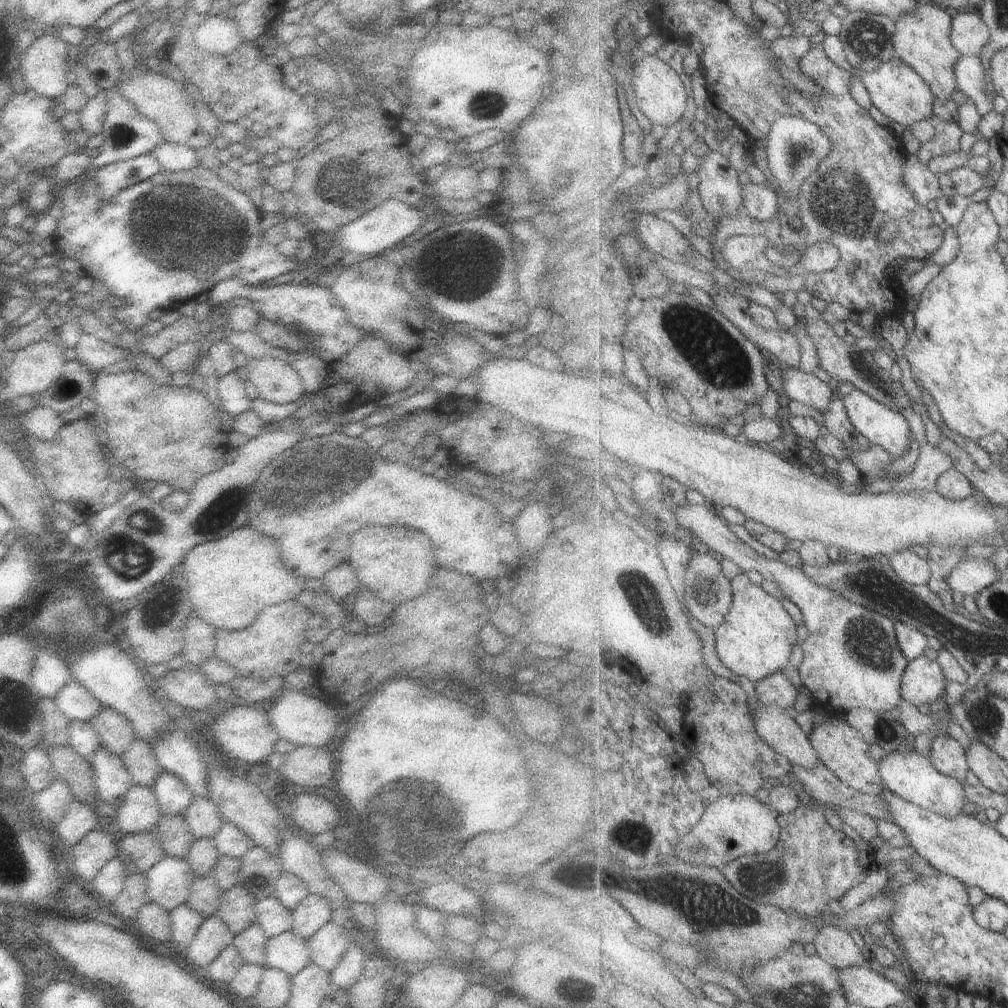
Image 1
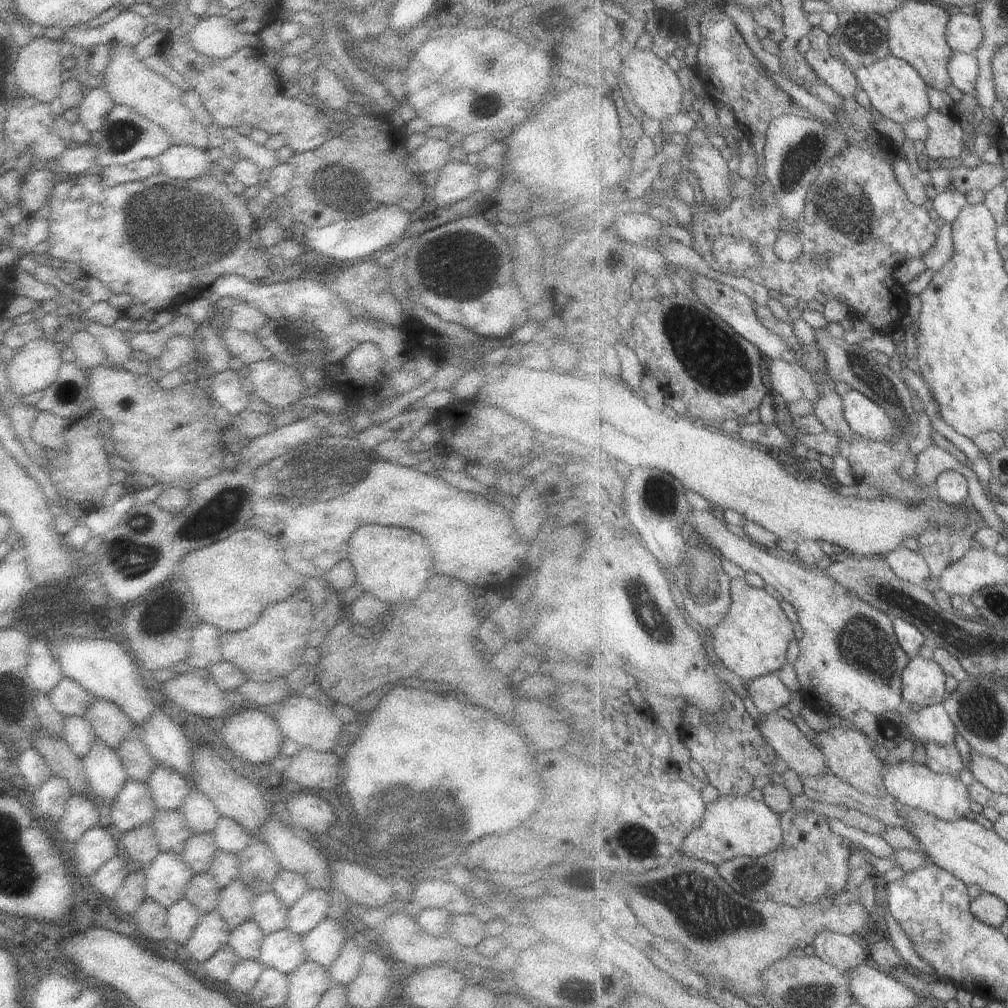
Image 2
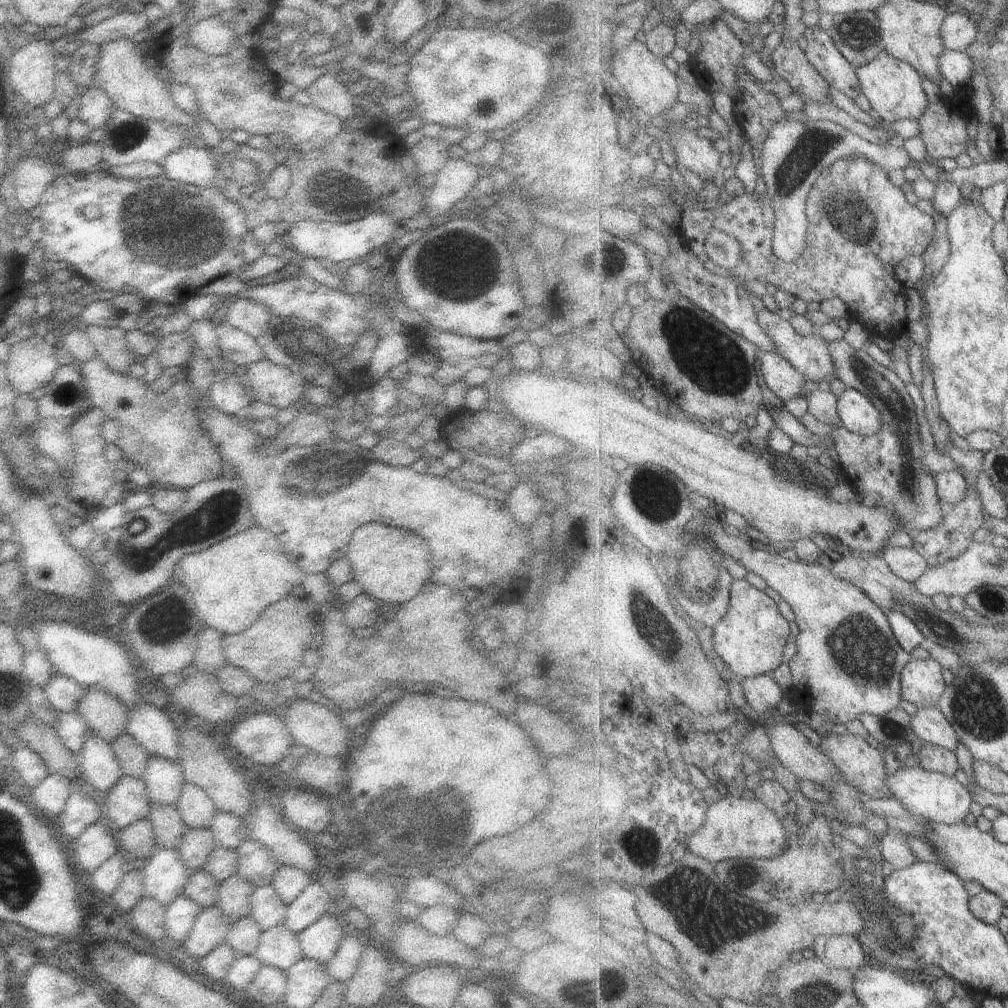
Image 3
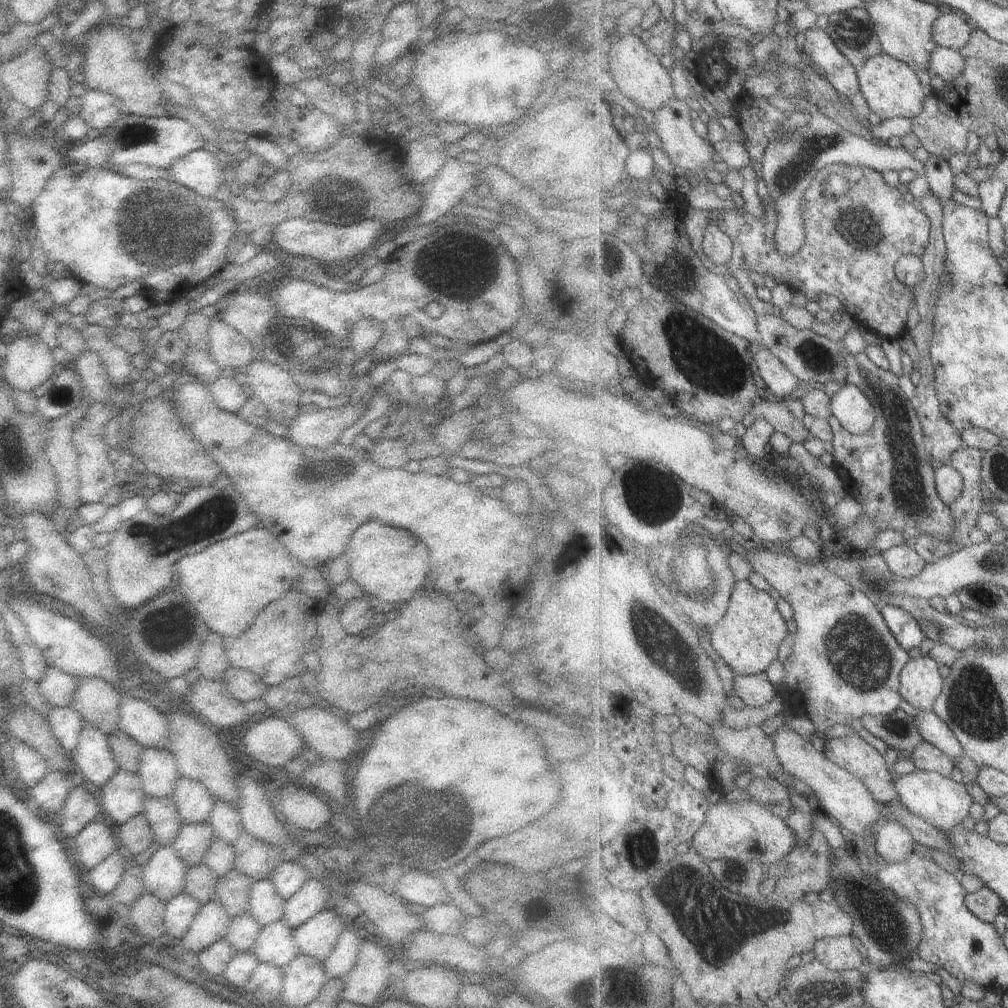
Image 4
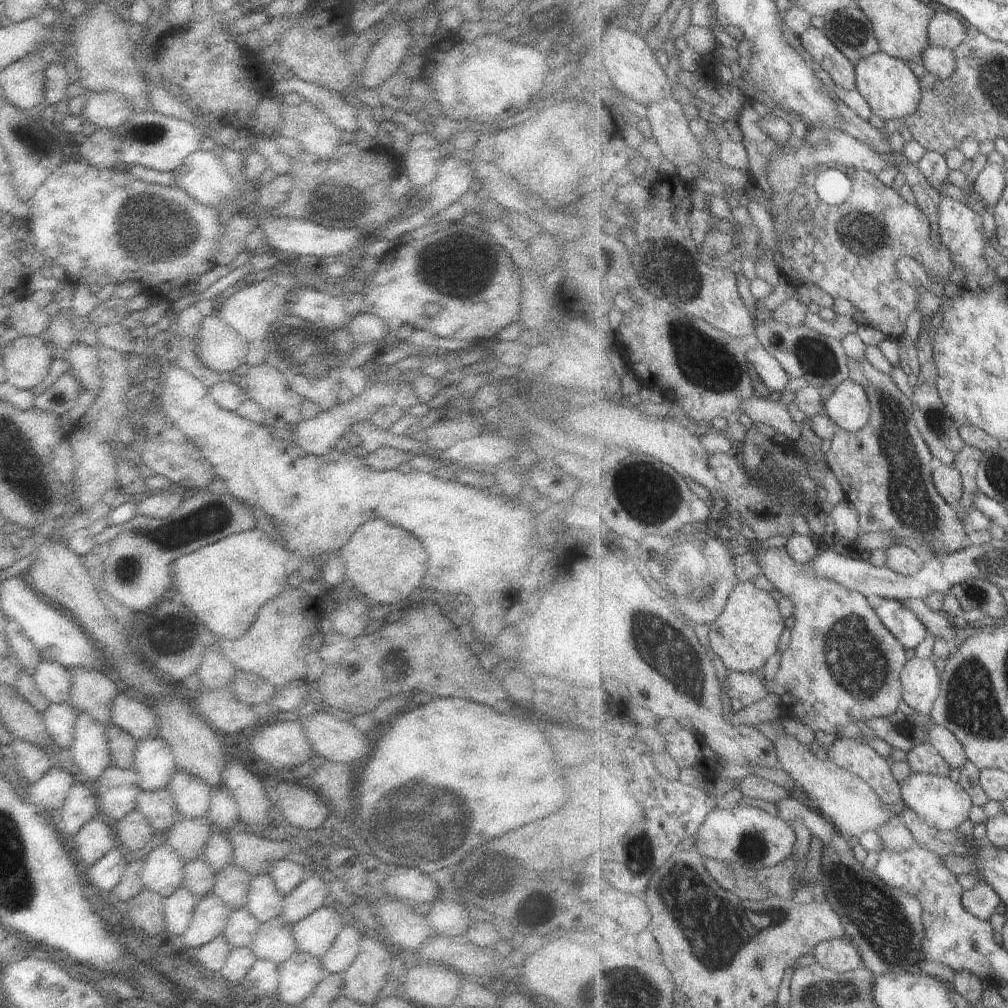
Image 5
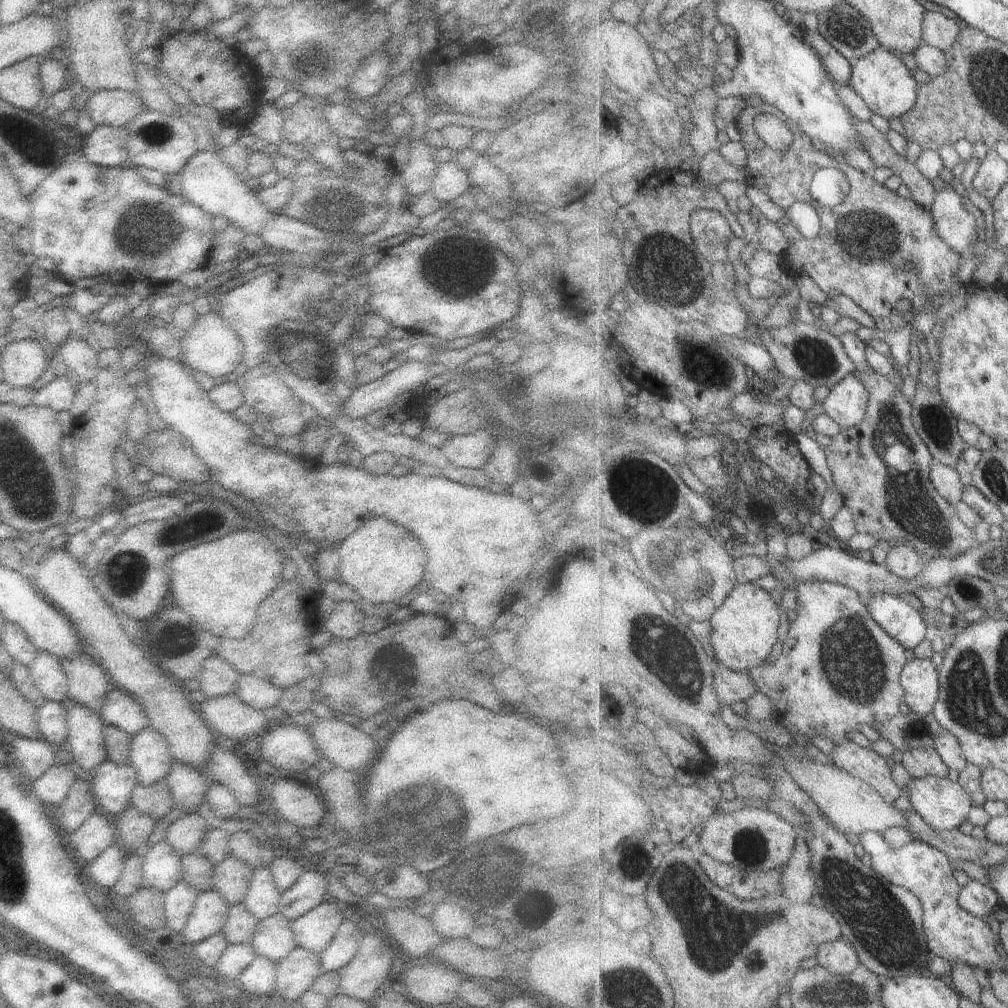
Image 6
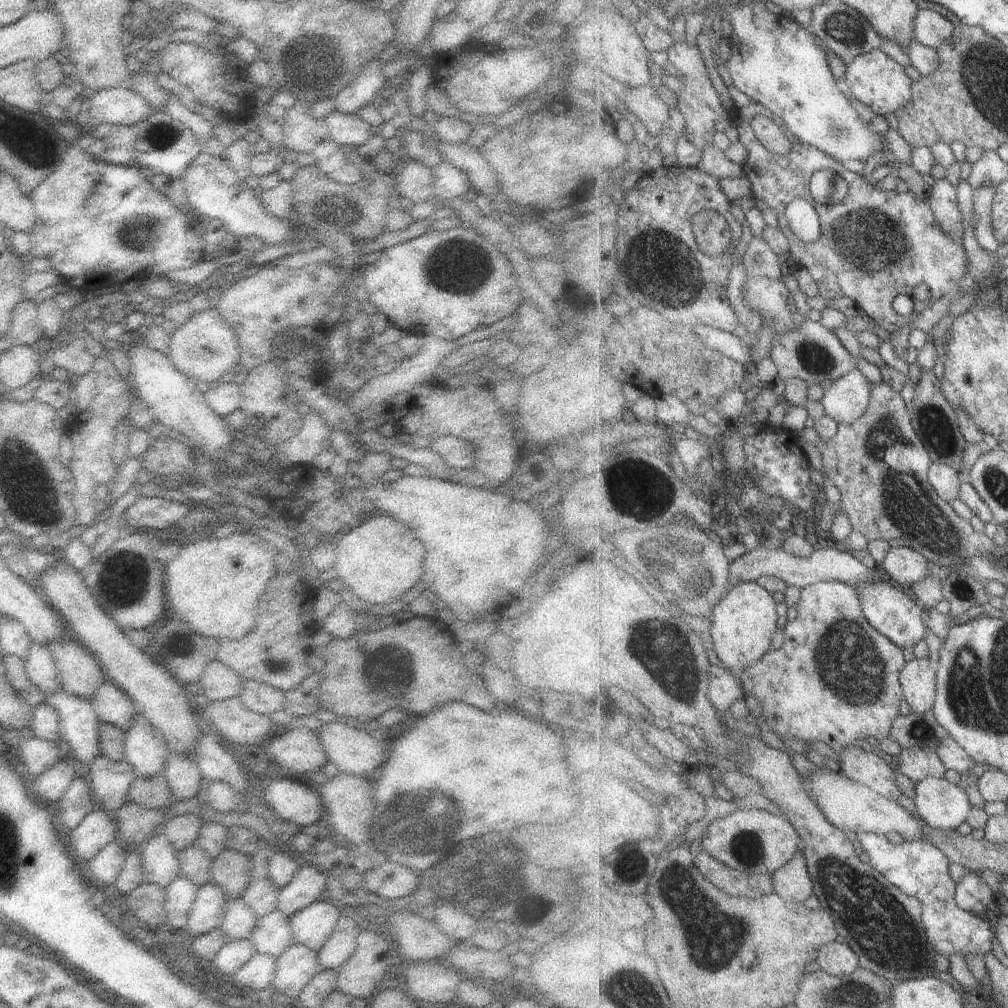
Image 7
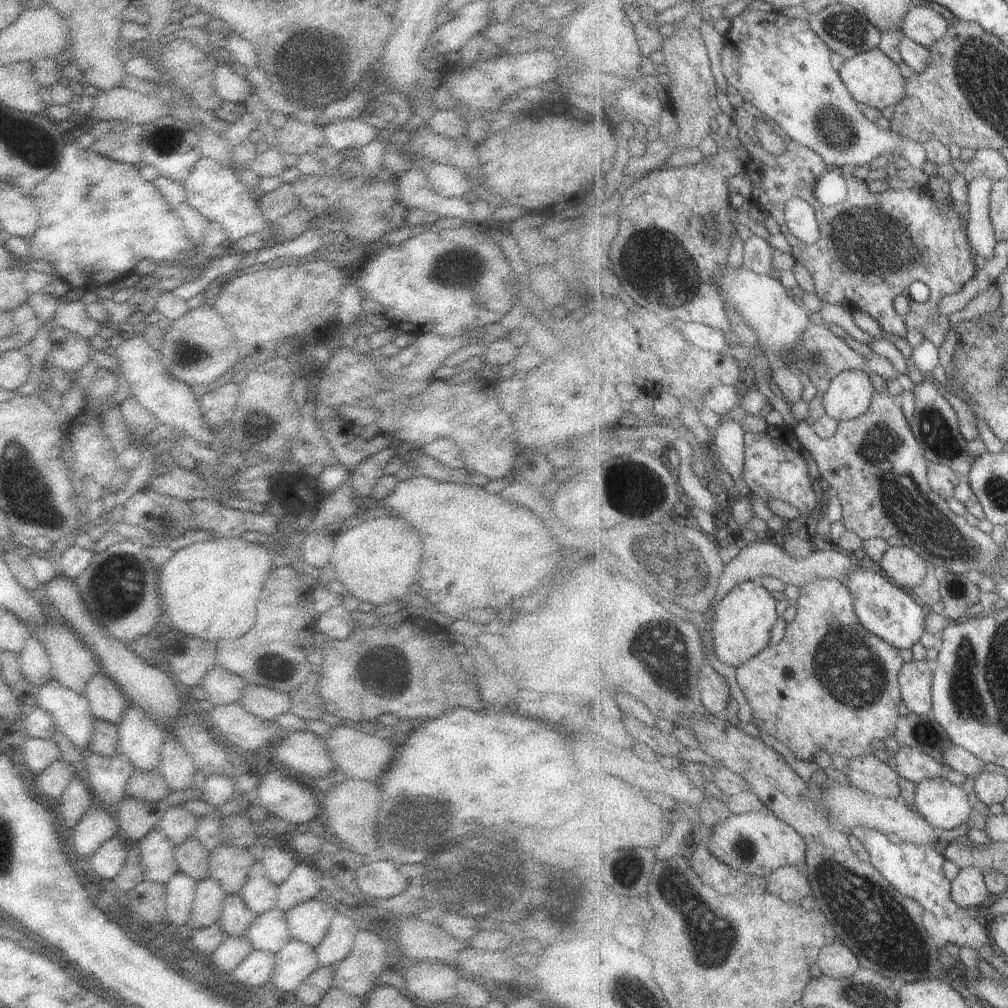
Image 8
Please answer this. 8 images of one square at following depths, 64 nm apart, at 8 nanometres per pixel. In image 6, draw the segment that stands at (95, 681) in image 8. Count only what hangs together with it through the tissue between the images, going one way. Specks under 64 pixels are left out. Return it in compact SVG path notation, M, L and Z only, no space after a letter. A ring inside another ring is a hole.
M111 690L103 701L100 719L104 724L115 725L130 735L150 726L144 708L127 692Z

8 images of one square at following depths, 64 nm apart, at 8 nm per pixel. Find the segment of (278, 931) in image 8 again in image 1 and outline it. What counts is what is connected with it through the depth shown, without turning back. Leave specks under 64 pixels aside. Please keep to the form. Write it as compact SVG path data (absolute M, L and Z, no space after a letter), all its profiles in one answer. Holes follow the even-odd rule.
M291 930L267 940L267 966L283 970L287 976L295 976L299 970L311 964L307 944Z

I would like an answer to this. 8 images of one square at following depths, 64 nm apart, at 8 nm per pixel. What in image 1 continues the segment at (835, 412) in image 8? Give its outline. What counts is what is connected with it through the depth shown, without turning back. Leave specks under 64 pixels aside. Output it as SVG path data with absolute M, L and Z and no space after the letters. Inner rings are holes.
M855 388L848 395L843 396L844 405L853 426L873 445L882 446L895 459L904 457L911 448L911 436L915 431L910 428L910 422L901 411L893 410L886 404L875 400L870 394Z

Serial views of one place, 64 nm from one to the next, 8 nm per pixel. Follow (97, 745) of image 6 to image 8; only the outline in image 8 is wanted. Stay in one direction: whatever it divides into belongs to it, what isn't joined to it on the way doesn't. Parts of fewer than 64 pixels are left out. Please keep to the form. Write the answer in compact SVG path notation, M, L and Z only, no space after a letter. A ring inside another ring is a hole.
M53 679L37 687L37 690L37 706L54 716L58 729L84 759L91 755L90 742L96 718L90 711L88 700L83 694L73 692Z

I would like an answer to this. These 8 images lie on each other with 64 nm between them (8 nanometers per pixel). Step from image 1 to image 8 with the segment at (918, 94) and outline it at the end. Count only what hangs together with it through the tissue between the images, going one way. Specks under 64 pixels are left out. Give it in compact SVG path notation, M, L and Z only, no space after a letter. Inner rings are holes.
M878 47L863 51L853 58L839 60L838 66L843 82L850 89L850 93L855 97L855 100L862 105L885 110L889 107L895 108L907 98L907 78L903 78L899 64L893 62Z

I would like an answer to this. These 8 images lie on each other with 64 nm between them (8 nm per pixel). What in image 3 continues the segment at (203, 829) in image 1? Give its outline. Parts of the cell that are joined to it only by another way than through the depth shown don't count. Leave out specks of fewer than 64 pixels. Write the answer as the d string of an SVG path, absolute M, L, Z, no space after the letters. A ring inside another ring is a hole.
M184 782L176 802L177 810L187 827L209 829L216 812L213 801L198 786Z

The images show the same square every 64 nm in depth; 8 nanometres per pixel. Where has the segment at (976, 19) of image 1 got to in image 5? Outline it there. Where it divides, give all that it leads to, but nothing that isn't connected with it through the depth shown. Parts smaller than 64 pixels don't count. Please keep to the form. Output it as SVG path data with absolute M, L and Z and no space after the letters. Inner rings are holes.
M940 11L931 19L928 28L930 44L946 49L957 48L966 39L969 29L953 14Z

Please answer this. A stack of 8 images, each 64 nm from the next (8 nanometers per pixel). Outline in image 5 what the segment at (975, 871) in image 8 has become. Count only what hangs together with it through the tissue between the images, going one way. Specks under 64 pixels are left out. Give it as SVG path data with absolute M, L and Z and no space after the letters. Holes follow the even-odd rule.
M983 880L975 888L963 893L962 903L976 917L986 921L989 921L993 914L1002 911L1003 905L997 891Z

